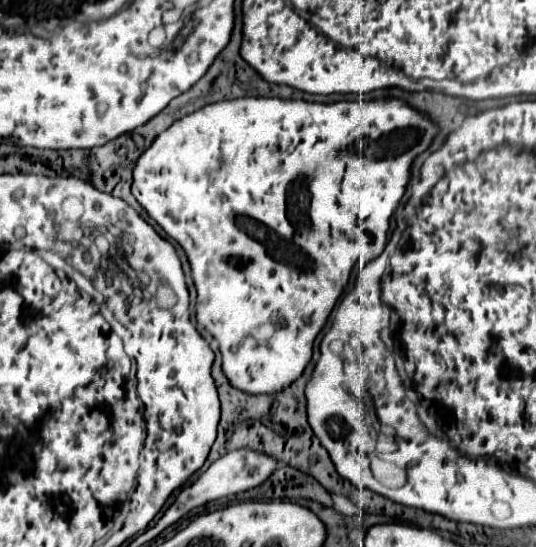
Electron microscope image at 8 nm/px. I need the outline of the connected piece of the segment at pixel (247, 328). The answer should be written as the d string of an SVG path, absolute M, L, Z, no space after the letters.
M244 97L224 103L212 103L184 119L172 123L166 131L162 131L154 143L144 151L134 167L134 183L132 193L140 201L140 205L148 211L148 215L172 237L180 243L184 253L188 255L194 283L198 291L196 299L196 317L198 321L214 335L220 343L222 351L222 369L230 383L250 395L256 393L278 393L288 383L298 379L312 359L312 345L322 325L326 323L336 299L342 295L346 287L354 263L364 265L382 253L388 241L390 215L396 211L398 201L406 191L406 183L410 179L412 159L428 149L434 135L438 133L436 123L416 111L410 109L400 99L382 99L382 101L340 101L340 103L306 103L306 101L282 101L282 99L266 99L266 97Z

